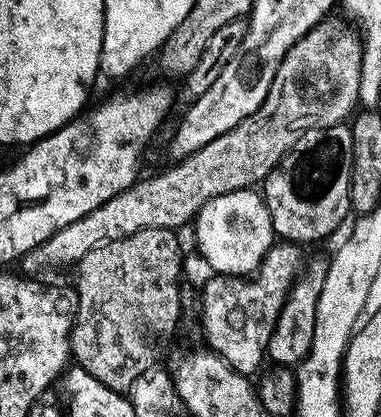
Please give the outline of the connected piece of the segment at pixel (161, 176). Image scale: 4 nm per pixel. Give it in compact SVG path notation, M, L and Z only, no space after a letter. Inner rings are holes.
M331 21L314 25L314 29L307 31L292 46L290 53L282 57L274 73L274 81L270 81L270 93L266 93L266 101L262 101L262 105L257 111L250 113L250 117L246 117L234 129L222 133L222 137L214 137L214 141L202 145L202 149L198 149L193 155L173 162L169 171L160 171L149 179L141 178L122 193L110 197L106 205L98 205L98 209L86 213L86 217L66 225L61 231L51 235L45 243L26 252L19 260L19 270L25 276L36 277L39 276L39 271L52 271L55 267L71 268L79 263L82 257L86 257L90 249L98 249L110 241L130 237L130 233L138 233L142 229L181 229L180 227L186 226L187 223L189 226L202 209L202 205L206 205L214 197L231 191L247 191L263 184L281 159L304 138L327 127L333 127L336 123L345 122L357 110L360 98L360 62L364 56L364 48L359 34L351 26L348 27Z

